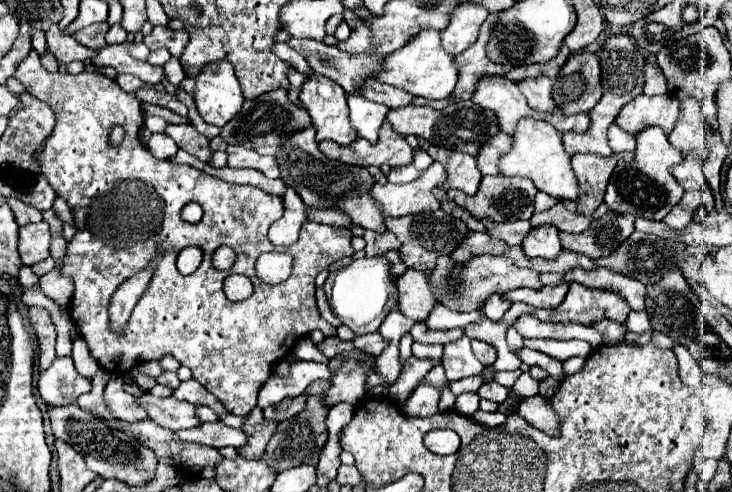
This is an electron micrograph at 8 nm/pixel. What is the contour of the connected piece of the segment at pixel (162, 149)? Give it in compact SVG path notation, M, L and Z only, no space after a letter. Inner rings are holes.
M152 134L148 140L148 150L160 160L168 160L178 152L178 146L166 134Z

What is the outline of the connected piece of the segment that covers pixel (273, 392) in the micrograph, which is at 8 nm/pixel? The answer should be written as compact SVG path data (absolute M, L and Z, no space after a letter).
M298 360L290 364L288 376L278 376L272 372L268 382L260 389L257 398L257 406L262 410L268 406L274 406L282 402L284 398L296 398L300 396L312 382L316 380L330 380L332 372L327 364Z

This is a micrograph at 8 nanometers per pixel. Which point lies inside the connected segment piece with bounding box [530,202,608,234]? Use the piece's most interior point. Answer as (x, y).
(558, 216)

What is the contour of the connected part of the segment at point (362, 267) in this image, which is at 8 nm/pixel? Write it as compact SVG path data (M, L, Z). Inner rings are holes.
M384 256L354 260L350 266L330 274L330 278L324 282L324 290L332 312L342 320L342 324L352 328L356 336L376 332L386 314L398 304L398 290L390 276L390 264L384 260Z

